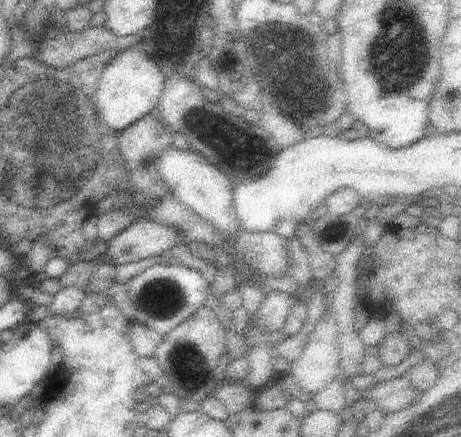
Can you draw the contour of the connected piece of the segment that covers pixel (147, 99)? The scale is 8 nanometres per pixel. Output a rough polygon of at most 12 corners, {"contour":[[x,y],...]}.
{"contour":[[136,46],[95,91],[98,119],[126,128],[156,111],[165,77]]}

